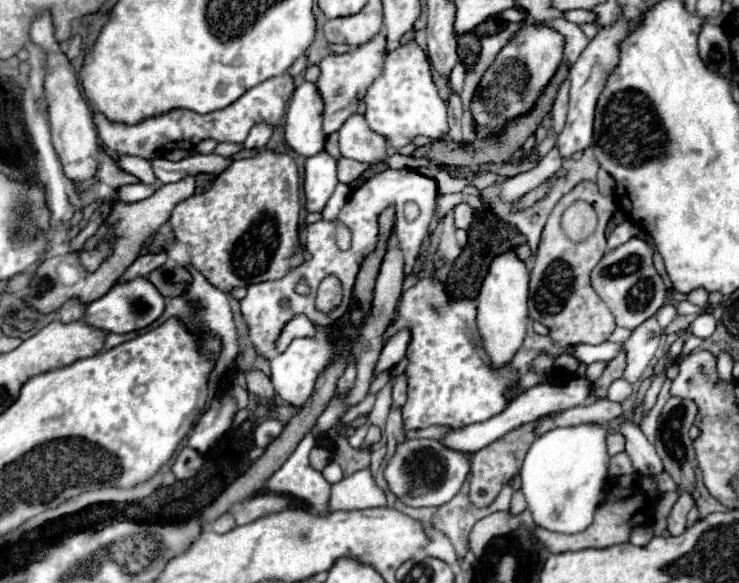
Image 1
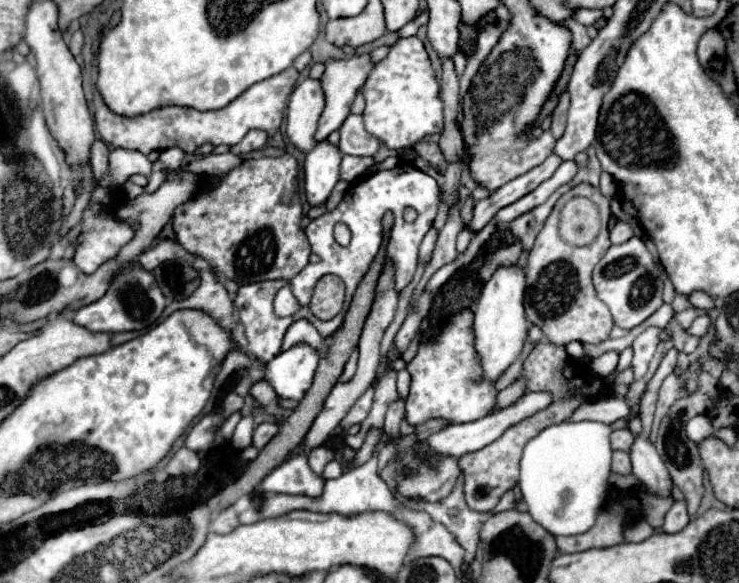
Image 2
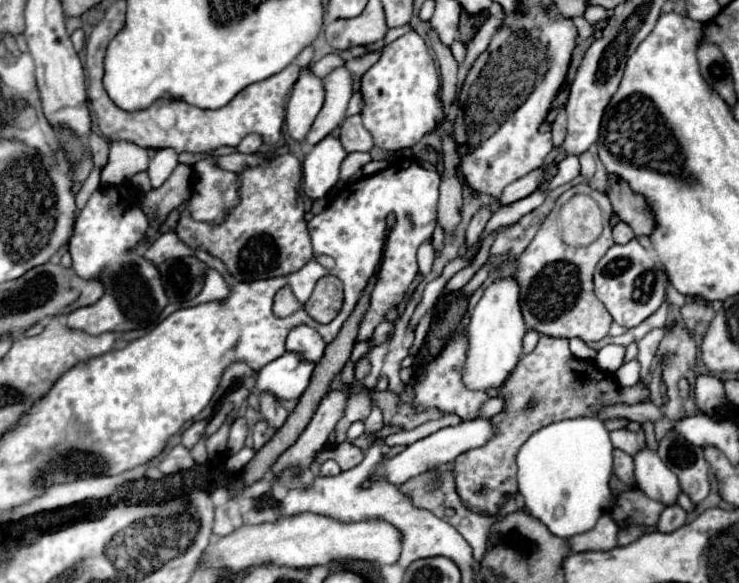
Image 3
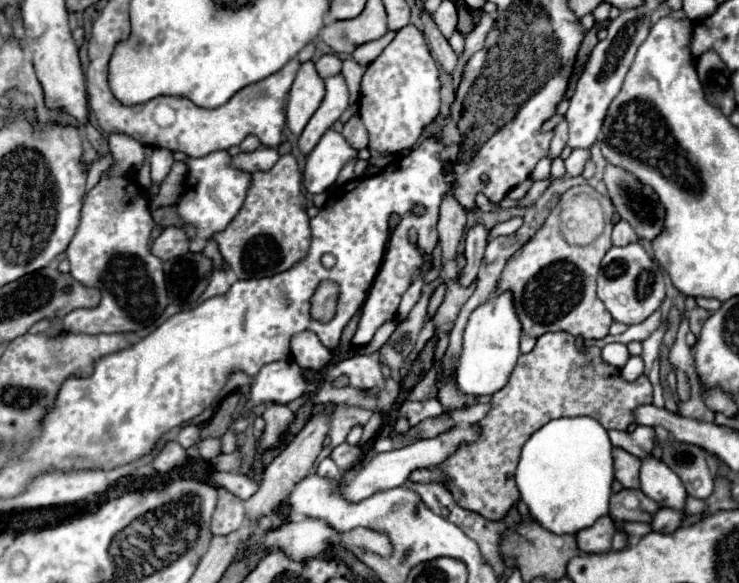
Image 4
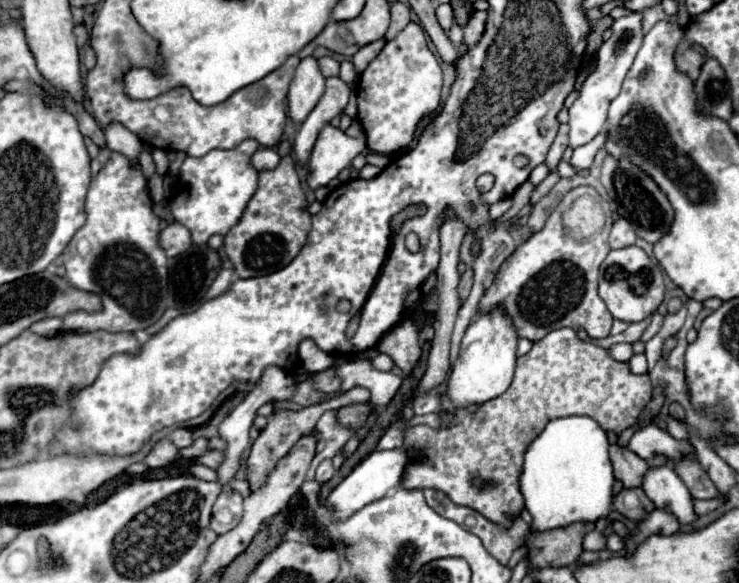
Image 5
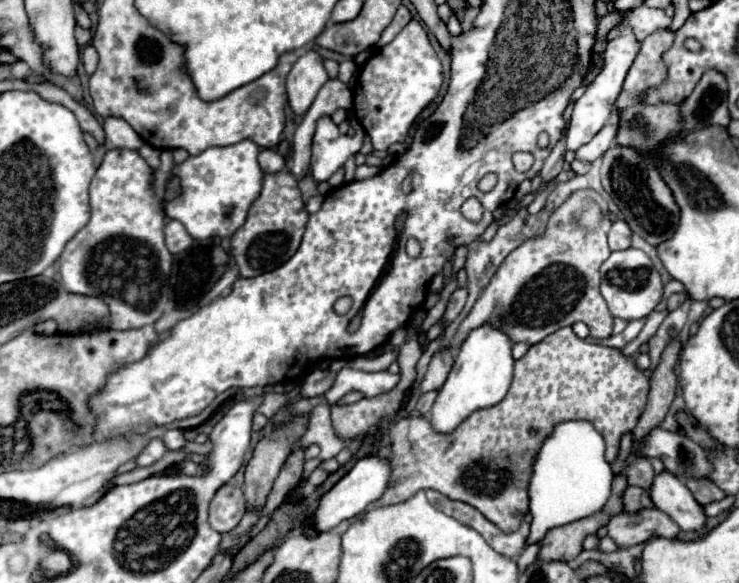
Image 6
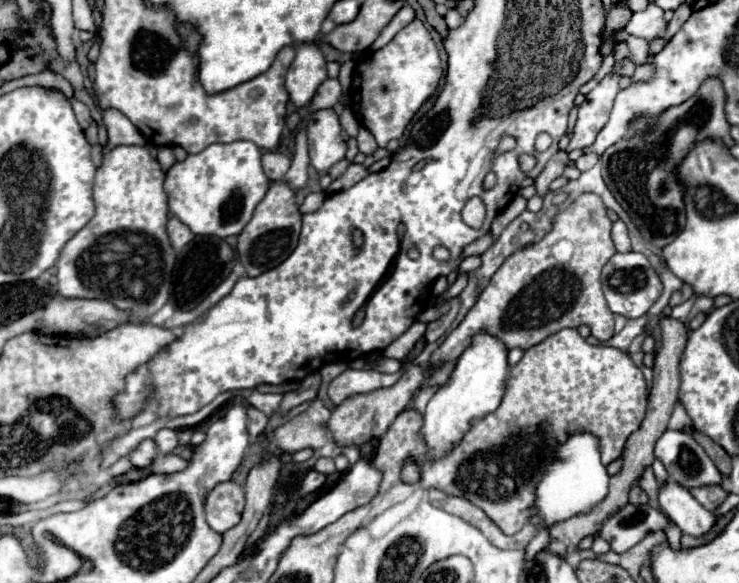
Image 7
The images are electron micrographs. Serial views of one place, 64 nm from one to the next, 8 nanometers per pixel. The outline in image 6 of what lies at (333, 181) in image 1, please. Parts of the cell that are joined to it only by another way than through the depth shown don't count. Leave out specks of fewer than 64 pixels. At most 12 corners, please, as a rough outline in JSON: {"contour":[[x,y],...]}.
{"contour":[[330,116],[316,122],[312,176],[328,180],[362,136],[346,136]]}

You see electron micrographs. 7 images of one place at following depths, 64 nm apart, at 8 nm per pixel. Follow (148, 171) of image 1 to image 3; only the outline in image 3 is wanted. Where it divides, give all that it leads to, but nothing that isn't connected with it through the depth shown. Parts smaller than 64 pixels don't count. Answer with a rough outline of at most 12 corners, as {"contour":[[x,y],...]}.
{"contour":[[110,142],[102,184],[128,182],[148,168],[148,152],[132,142]]}

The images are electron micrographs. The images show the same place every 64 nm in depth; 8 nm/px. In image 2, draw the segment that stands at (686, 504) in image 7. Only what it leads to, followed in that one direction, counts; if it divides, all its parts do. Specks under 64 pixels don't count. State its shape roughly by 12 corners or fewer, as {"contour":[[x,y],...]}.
{"contour":[[634,436],[632,474],[660,498],[672,478],[652,442]]}

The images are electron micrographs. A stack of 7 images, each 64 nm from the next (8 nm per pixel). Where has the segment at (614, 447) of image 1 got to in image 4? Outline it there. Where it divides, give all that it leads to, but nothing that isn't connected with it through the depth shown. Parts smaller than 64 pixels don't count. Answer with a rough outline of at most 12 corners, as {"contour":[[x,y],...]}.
{"contour":[[638,426],[630,434],[610,430],[614,446],[638,458],[648,458],[656,444],[652,426]]}

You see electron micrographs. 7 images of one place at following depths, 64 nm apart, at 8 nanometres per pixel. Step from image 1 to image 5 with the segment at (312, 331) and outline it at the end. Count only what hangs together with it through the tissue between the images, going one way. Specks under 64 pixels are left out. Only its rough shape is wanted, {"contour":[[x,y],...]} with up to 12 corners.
{"contour":[[312,340],[300,344],[300,358],[308,372],[322,372],[334,358],[320,352]]}

